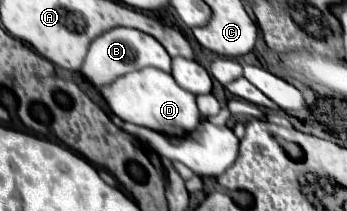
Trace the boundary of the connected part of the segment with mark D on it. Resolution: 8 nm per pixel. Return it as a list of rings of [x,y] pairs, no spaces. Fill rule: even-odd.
[[[145,67],[117,77],[113,83],[101,87],[101,95],[119,119],[159,131],[167,137],[185,137],[201,123],[201,113],[197,109],[195,95],[183,91],[169,73],[159,71],[155,67]]]

